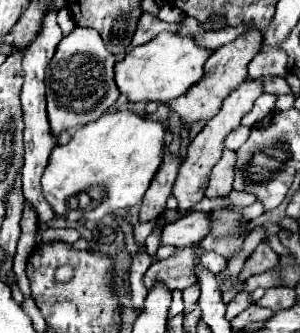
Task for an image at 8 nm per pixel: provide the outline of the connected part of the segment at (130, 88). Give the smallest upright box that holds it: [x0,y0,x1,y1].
[115,31,213,101]

